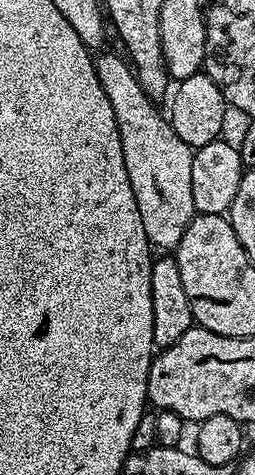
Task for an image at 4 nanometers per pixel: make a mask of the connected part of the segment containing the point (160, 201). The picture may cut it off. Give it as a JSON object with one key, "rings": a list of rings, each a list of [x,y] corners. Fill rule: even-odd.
{"rings":[[[102,51],[96,57],[95,63],[97,73],[99,74],[99,82],[103,86],[103,94],[107,94],[107,98],[111,101],[111,110],[115,110],[115,122],[119,126],[119,138],[123,142],[123,162],[127,162],[127,178],[131,178],[131,190],[135,190],[135,206],[139,206],[139,218],[143,218],[143,230],[147,234],[150,245],[169,244],[175,246],[183,238],[183,232],[187,230],[187,226],[194,218],[193,203],[191,202],[191,162],[193,161],[194,149],[187,146],[187,142],[183,142],[183,138],[179,138],[179,134],[175,134],[173,125],[169,123],[164,115],[157,113],[158,105],[145,93],[143,86],[139,82],[137,73],[134,72],[130,61],[124,55],[116,56],[113,52]]]}

